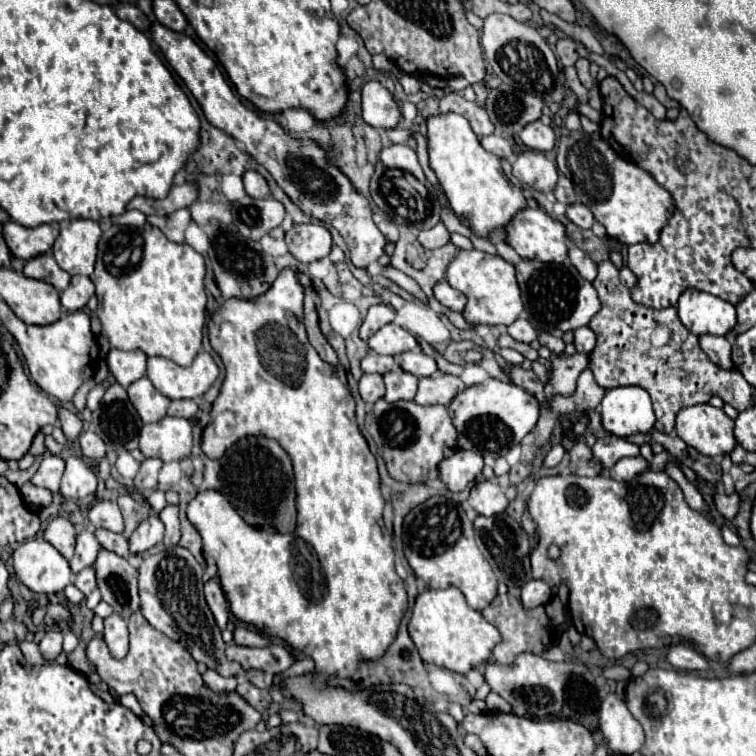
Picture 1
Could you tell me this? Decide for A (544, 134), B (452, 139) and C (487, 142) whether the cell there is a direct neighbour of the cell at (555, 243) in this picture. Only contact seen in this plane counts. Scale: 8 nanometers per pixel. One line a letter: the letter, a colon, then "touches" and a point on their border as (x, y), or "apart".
A: apart
B: touches (513, 215)
C: apart

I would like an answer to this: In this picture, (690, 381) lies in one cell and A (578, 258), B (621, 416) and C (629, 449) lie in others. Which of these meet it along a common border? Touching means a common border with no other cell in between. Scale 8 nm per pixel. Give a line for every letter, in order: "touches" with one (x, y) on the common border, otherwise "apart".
A: touches (596, 272)
B: touches (646, 391)
C: apart

